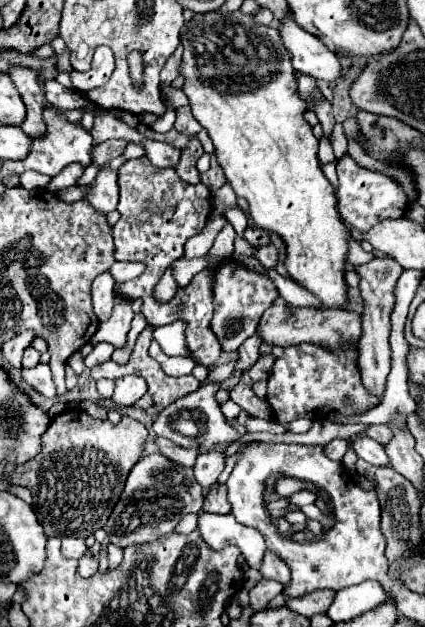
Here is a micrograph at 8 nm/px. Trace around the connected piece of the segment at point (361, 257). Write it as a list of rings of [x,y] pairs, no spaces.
[[[351,240],[351,242],[349,242],[347,262],[351,262],[351,264],[364,264],[375,258],[376,256],[373,253],[363,251],[361,246],[359,246],[359,242],[355,242],[355,240]]]

